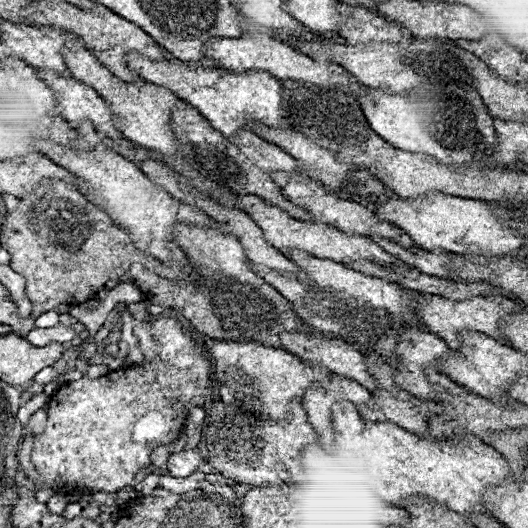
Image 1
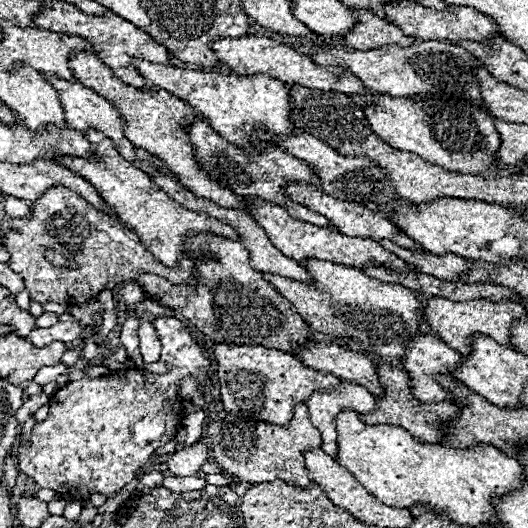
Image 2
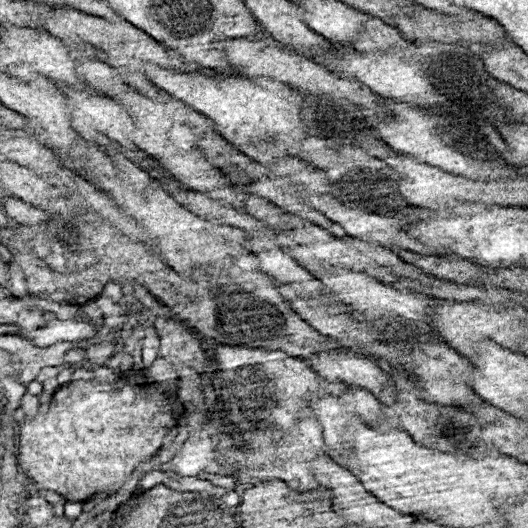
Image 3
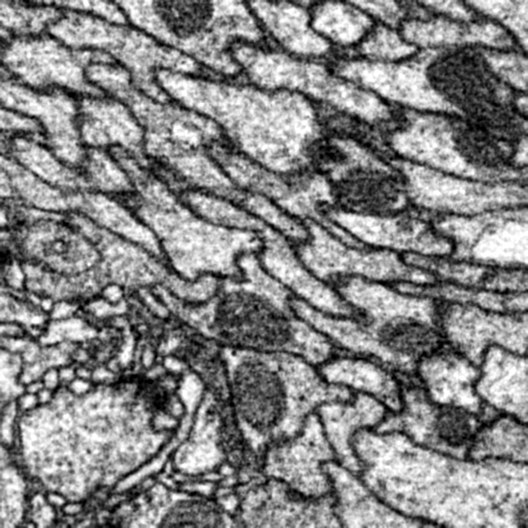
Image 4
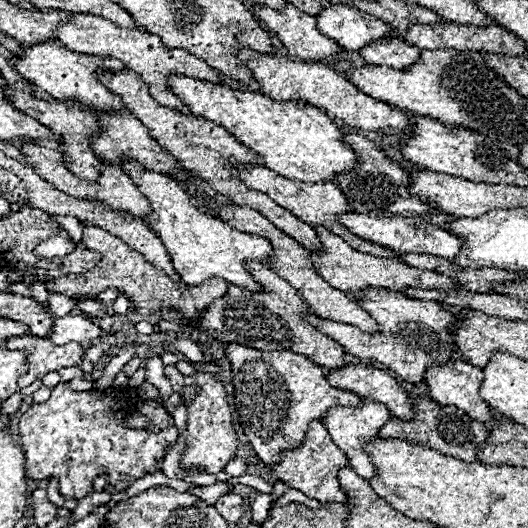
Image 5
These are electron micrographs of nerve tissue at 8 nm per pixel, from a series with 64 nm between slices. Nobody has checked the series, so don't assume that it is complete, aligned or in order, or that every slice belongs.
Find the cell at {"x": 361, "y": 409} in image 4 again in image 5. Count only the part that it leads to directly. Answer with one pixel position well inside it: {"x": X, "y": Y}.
{"x": 349, "y": 427}

